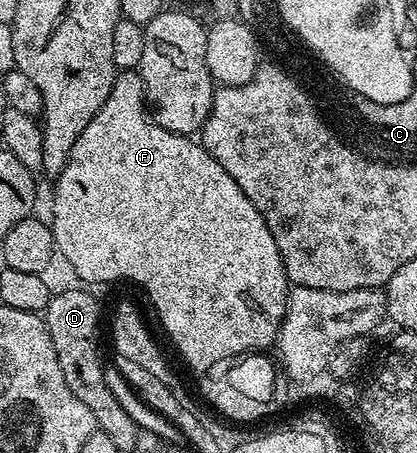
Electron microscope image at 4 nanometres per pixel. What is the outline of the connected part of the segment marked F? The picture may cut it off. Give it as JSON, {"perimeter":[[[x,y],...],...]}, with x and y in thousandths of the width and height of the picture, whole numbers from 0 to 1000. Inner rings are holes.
{"perimeter":[[[324,155],[293,157],[276,174],[271,203],[261,203],[261,221],[242,230],[233,256],[223,256],[223,265],[204,274],[204,291],[185,300],[185,318],[175,318],[156,371],[127,402],[132,430],[122,437],[118,497],[122,519],[132,523],[134,554],[151,561],[165,583],[175,583],[192,625],[276,623],[283,614],[307,614],[309,620],[326,623],[353,647],[393,733],[429,770],[432,786],[477,821],[492,821],[513,797],[532,790],[564,795],[604,777],[638,775],[638,764],[657,766],[669,744],[669,726],[679,722],[679,700],[688,693],[693,625],[674,556],[664,556],[664,530],[655,530],[655,512],[645,512],[607,442],[597,442],[597,433],[588,433],[578,415],[568,415],[568,397],[559,397],[559,389],[549,389],[549,380],[540,380],[540,371],[530,371],[530,362],[511,353],[506,338],[465,302],[417,296],[379,278],[357,258],[355,245],[353,252],[343,245],[343,225],[348,227],[348,201],[341,172]]]}

